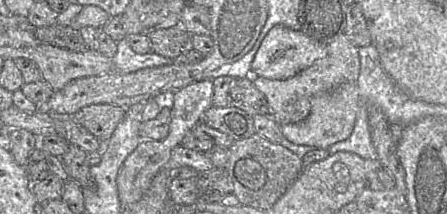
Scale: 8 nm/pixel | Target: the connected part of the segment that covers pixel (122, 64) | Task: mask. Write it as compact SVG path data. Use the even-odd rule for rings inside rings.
M127 38L117 41L117 51L112 58L113 73L128 74L145 68L169 65L175 62L154 52L137 54L130 47Z

